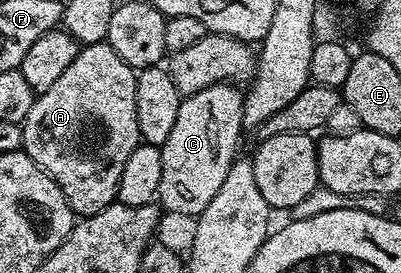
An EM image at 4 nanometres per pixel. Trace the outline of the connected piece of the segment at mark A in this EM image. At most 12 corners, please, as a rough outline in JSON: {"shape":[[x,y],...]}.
{"shape":[[81,46],[23,150],[77,216],[117,202],[142,140],[137,72]]}

